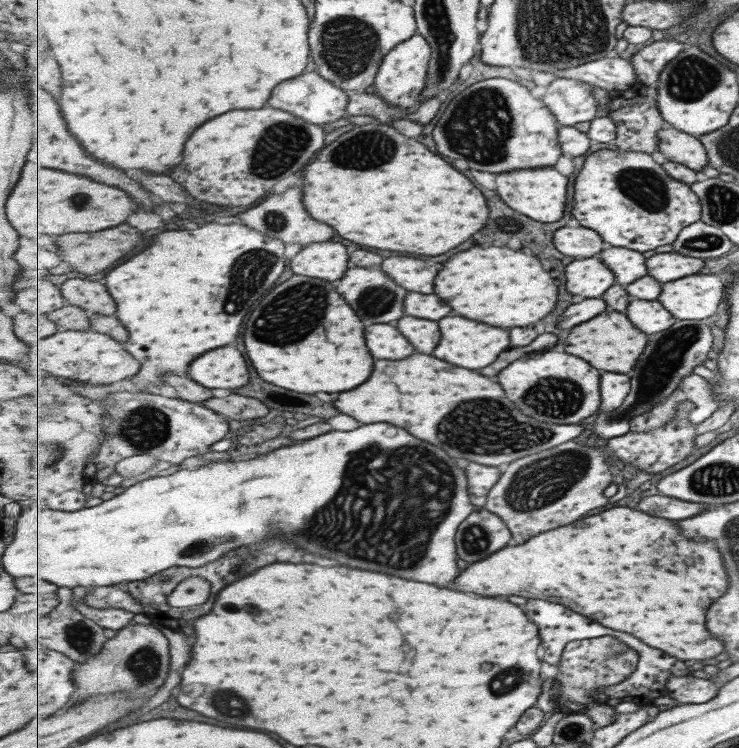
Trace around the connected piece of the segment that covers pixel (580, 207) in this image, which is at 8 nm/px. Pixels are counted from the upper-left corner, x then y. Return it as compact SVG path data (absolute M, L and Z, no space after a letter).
M599 149L585 158L582 170L573 180L575 200L573 217L580 226L591 228L613 247L632 248L649 252L665 244L673 244L683 228L702 220L703 205L698 193L690 184L675 180L662 164L657 164L651 154L644 152Z

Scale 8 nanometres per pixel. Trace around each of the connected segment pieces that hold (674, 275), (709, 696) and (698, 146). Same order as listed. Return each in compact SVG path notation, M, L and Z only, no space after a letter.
M672 250L649 257L647 267L649 275L660 283L668 283L701 272L705 268L705 259L685 256Z
M673 676L667 682L669 697L677 702L677 705L704 704L714 700L719 694L722 685L713 679L696 678L689 676Z
M670 125L659 130L659 152L669 161L684 164L698 174L710 164L710 156L699 137Z

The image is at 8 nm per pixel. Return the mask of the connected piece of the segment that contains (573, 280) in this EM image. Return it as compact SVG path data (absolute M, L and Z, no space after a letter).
M599 256L575 259L566 266L565 276L567 290L578 298L601 298L618 280L615 271Z

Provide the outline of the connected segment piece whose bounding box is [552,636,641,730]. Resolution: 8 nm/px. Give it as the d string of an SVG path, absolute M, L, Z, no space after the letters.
M600 636L597 638L588 638L583 640L573 640L567 644L561 657L561 666L558 668L558 674L556 680L559 680L559 685L552 685L552 692L561 694L559 701L563 700L565 703L573 703L580 705L580 709L576 712L587 714L589 718L595 722L595 729L605 728L609 724L613 724L617 720L617 710L613 706L608 706L597 699L599 691L609 688L609 686L615 686L625 682L635 670L638 668L641 655L633 648L629 648L629 645L625 642L621 642L619 638L613 638L613 636Z

